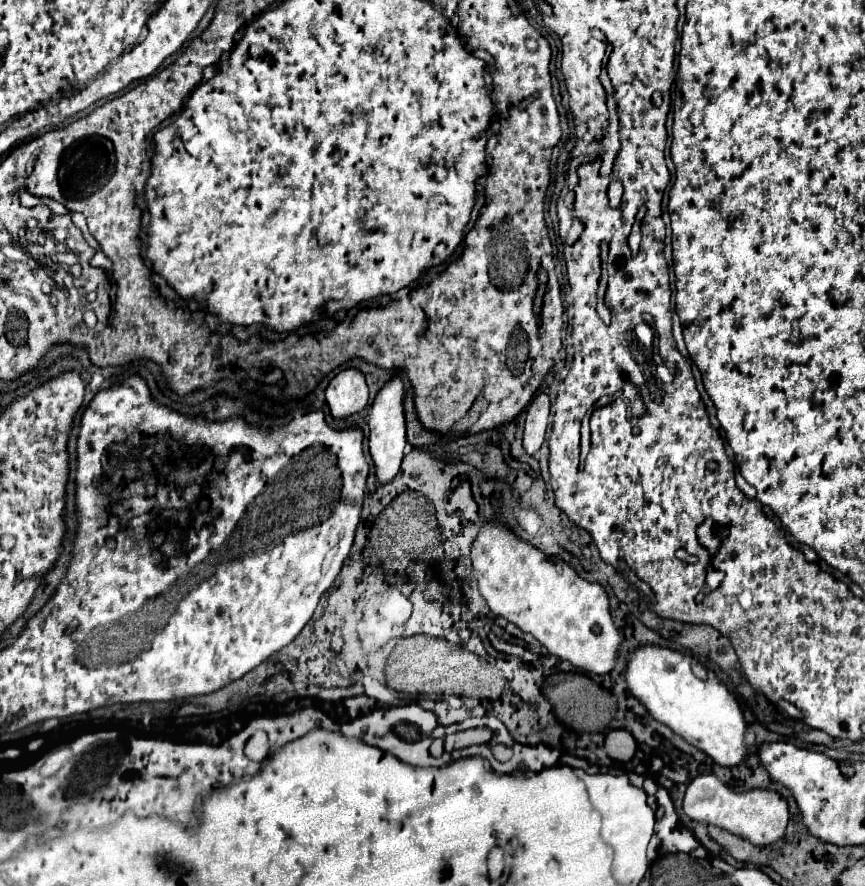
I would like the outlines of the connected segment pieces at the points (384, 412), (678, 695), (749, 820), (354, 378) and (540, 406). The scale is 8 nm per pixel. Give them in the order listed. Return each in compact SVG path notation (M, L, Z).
M392 377L386 381L386 385L378 391L370 415L368 415L368 427L370 427L370 455L376 465L376 477L380 483L388 483L394 479L394 475L400 469L400 461L404 457L406 447L406 421L404 421L404 383L400 377Z
M640 645L626 661L624 681L628 691L656 721L710 755L718 765L734 767L744 761L746 721L742 709L736 697L714 677L714 673L710 673L708 679L698 679L692 673L692 657L660 645Z
M698 775L686 789L684 795L684 813L700 823L710 823L722 827L734 835L740 835L754 845L770 845L784 835L788 825L788 805L786 801L774 791L744 791L736 793L730 791L716 775Z
M356 367L342 369L326 387L326 401L332 417L344 419L362 411L368 403L368 387L364 375Z
M538 393L526 411L526 425L524 425L526 453L534 455L540 449L548 427L548 415L550 415L550 399L546 393Z

